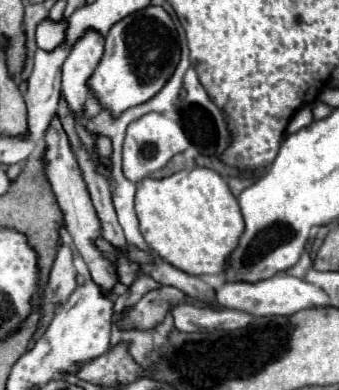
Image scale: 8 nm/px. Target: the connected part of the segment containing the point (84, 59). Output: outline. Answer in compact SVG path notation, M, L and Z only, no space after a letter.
M89 31L71 47L71 53L63 63L63 95L79 119L85 119L85 101L91 93L87 81L101 61L103 47L105 39L97 31Z

